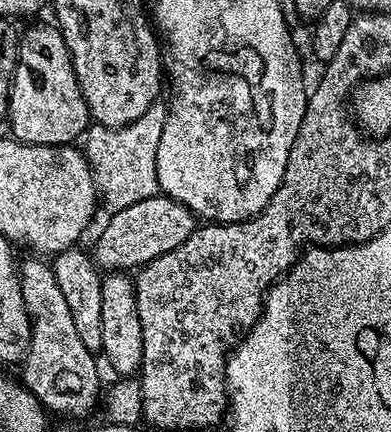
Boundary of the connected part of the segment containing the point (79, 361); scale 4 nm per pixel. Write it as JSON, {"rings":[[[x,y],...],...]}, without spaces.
{"rings":[[[21,258],[18,263],[22,301],[26,301],[26,313],[32,322],[32,340],[22,364],[22,382],[49,412],[88,415],[102,399],[97,356],[82,345],[82,337],[78,337],[78,329],[74,329],[74,317],[70,317],[66,297],[58,286],[51,266],[43,258],[28,258],[32,259]]]}

